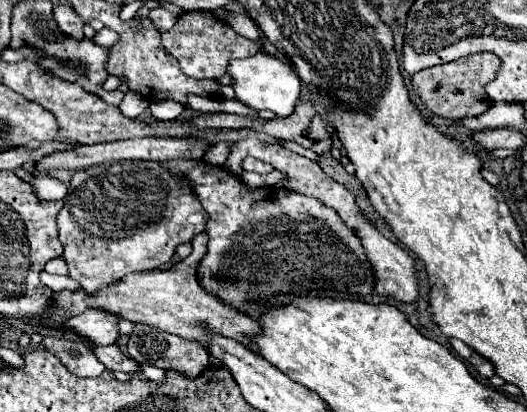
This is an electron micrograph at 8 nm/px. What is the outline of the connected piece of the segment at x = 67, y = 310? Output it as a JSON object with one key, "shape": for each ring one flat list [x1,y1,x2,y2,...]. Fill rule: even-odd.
{"shape":[[199,233,193,241,193,253,171,267,169,271,161,273,129,273,123,279,119,279,115,285,109,285,105,289,99,289,95,293,87,293,85,289,75,289,75,291,61,291,53,293,47,313,35,317,33,321,27,321,29,325,57,325,65,323,73,315,79,315,85,309,99,309,99,311,109,311,111,315,117,315,119,319,127,319,133,323,145,323,145,325,157,325,159,329,167,333,181,335,189,341,199,341,205,345,207,341,207,331,217,331,225,337,237,339,243,345,251,347,249,335,261,333,261,327,255,319,241,311,233,311,227,303,221,303,215,295,205,291,199,281,197,281,197,265,199,259,207,251,207,233]]}

